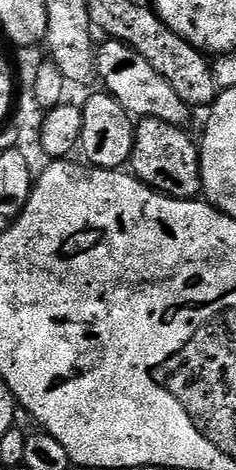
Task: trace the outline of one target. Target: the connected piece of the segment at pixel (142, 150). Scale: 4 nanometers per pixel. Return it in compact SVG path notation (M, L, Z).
M148 116L139 119L134 133L132 172L150 188L167 196L194 198L202 192L200 148L190 141L185 127L169 124L160 118Z

